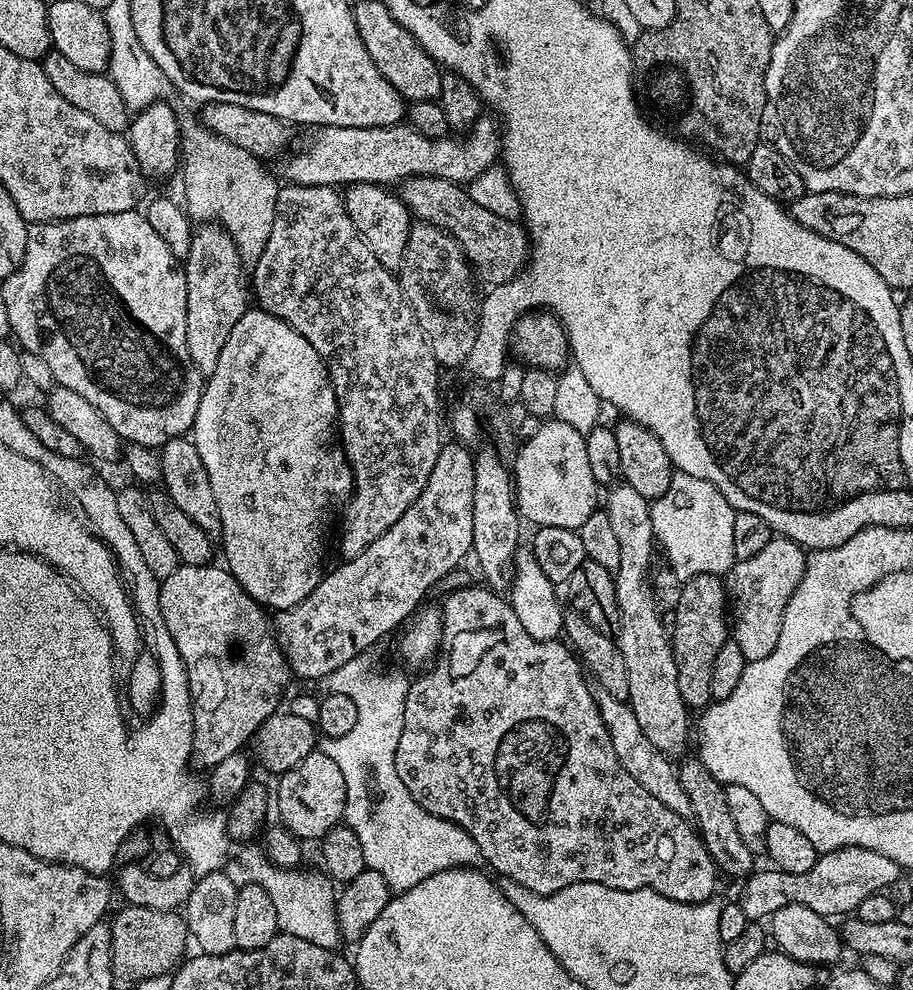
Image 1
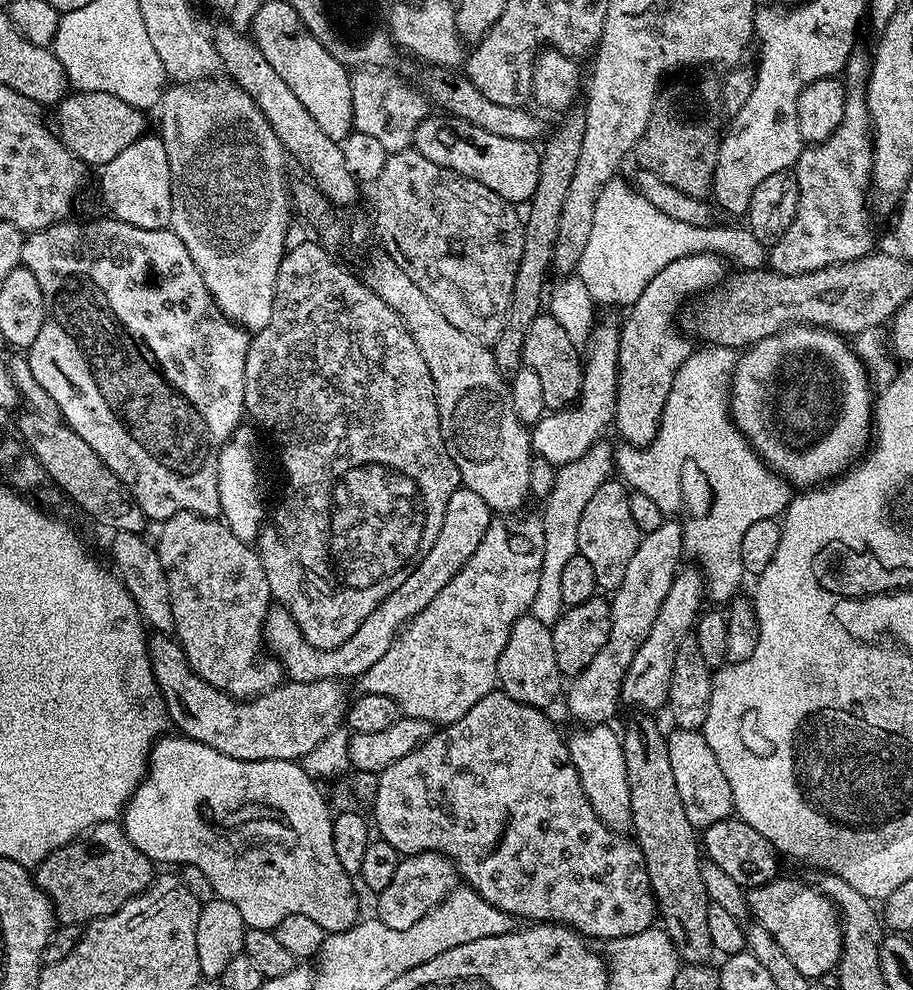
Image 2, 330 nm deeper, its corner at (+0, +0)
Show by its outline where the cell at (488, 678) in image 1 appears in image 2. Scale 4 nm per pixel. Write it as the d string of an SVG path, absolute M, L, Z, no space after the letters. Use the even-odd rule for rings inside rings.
M493 690L482 698L482 702L474 702L470 710L458 722L447 725L443 730L433 731L432 737L422 746L410 750L406 758L398 758L394 766L386 766L376 776L376 795L370 801L372 807L371 819L378 831L379 839L390 842L394 850L404 856L413 856L419 852L437 852L451 860L459 879L470 886L483 900L490 902L495 908L509 912L512 917L525 916L528 922L547 922L549 924L564 924L573 928L585 938L593 941L607 942L617 940L630 934L645 932L653 927L658 920L658 905L656 895L652 892L652 884L648 880L648 868L644 865L644 855L635 839L626 837L619 831L605 826L594 812L594 806L586 798L582 790L582 782L578 778L578 770L574 770L572 759L568 753L565 737L560 737L558 729L552 725L547 711L526 706L514 698L510 698L502 690Z

